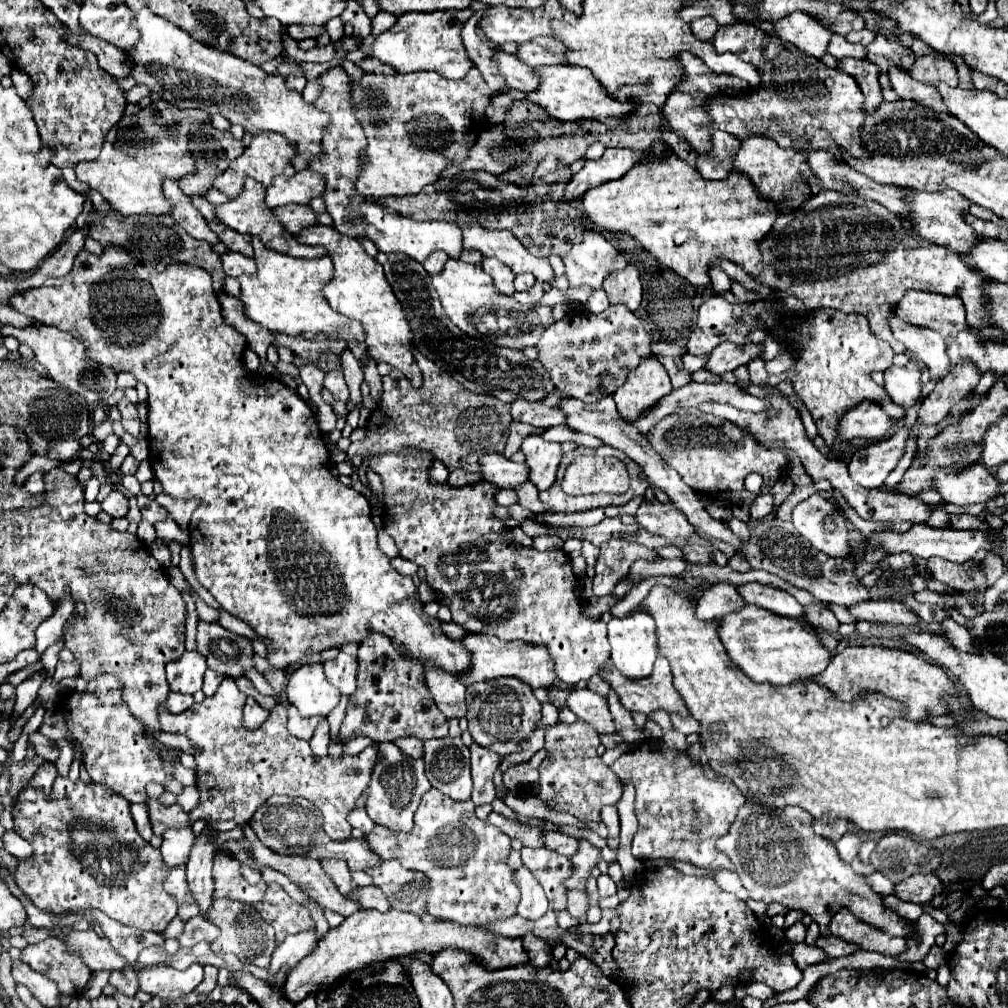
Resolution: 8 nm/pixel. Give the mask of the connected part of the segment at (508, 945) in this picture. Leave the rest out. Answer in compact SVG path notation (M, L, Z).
M394 908L386 912L378 910L358 910L356 914L348 916L338 928L326 932L326 936L318 942L316 950L302 958L286 976L282 994L292 1004L298 1004L308 994L318 992L318 988L332 986L344 974L352 970L386 962L390 958L402 958L418 952L440 952L446 948L460 948L468 950L478 956L488 970L498 970L506 966L522 966L528 964L528 954L522 948L520 938L504 938L502 934L492 934L492 930L480 930L480 926L460 926L448 920L436 920L432 924L424 924L418 914L412 912L398 912Z

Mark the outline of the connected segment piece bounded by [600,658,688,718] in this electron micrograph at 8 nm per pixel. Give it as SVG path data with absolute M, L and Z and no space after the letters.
M658 658L656 660L656 664L654 664L654 672L652 672L652 676L650 678L644 678L644 680L628 680L628 678L624 678L616 668L612 668L610 672L606 672L604 670L606 666L602 666L602 676L608 680L608 684L618 692L618 696L620 696L620 702L622 702L622 706L626 708L626 710L630 710L630 712L642 712L642 714L652 714L652 712L656 712L656 710L664 710L664 712L668 712L668 714L678 714L678 716L682 716L682 718L686 718L688 716L688 708L686 708L686 704L684 704L684 700L682 700L682 696L676 692L676 688L672 686L672 672L670 672L670 666L668 666L668 660L664 660L664 658Z

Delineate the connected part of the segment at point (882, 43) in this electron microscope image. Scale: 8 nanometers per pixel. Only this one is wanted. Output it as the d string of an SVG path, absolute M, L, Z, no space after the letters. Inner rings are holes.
M878 34L878 38L868 46L868 60L874 62L882 70L882 74L888 74L892 66L908 70L908 66L912 66L912 62L916 60L916 56L906 56L906 52L908 50L902 44L890 42Z

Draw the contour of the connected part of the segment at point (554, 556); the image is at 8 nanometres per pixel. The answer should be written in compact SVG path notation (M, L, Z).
M406 448L400 454L384 452L372 456L370 460L370 468L382 480L384 530L394 538L400 556L428 572L428 586L444 592L450 598L452 620L472 634L496 632L496 636L504 640L520 638L546 646L554 658L554 672L558 680L566 684L578 684L580 680L588 680L590 676L598 674L598 668L610 658L606 624L602 620L590 620L584 616L570 556L564 550L538 552L536 548L516 546L510 528L492 514L496 506L496 486L484 480L460 488L454 488L448 482L432 482L432 462L434 456L430 452L420 452L416 448Z

